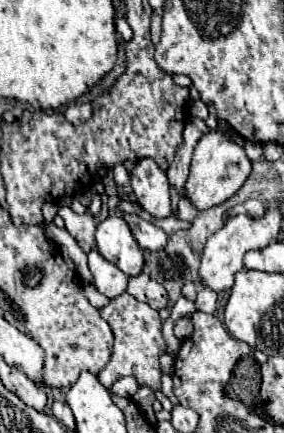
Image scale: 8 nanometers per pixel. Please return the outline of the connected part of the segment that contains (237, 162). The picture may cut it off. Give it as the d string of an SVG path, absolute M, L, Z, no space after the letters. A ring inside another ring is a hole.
M209 131L199 139L193 151L191 171L185 185L185 197L197 211L207 211L215 205L221 205L231 195L235 195L249 177L249 173L251 173L251 161L247 159L243 147L231 143L227 135L221 131Z

